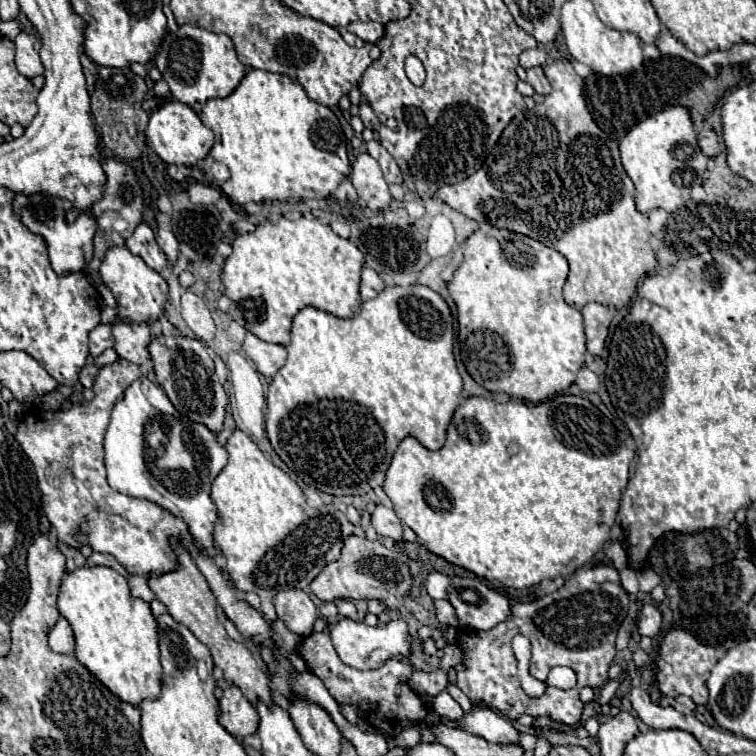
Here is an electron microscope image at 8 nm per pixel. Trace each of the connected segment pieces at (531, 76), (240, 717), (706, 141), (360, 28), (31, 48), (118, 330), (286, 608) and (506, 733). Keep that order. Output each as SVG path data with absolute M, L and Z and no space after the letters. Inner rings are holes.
M540 66L526 70L526 74L528 74L526 82L528 82L528 84L530 84L538 94L546 96L546 94L552 90L552 88L550 88L550 82L544 78L544 72L542 72L542 68L540 68Z
M236 686L224 690L220 698L218 720L238 740L258 730L258 714Z
M700 130L698 132L698 146L706 156L716 156L720 152L718 136L714 134L714 130Z
M352 22L346 30L370 44L376 44L384 36L384 26L378 22Z
M20 32L16 36L14 44L16 44L16 68L18 68L18 72L24 74L26 78L40 76L44 72L42 60L40 60L40 48L42 48L40 36Z
M116 322L112 326L114 350L120 358L142 364L150 358L146 346L150 342L150 326L146 322Z
M292 588L278 592L274 596L274 608L278 618L286 624L288 630L308 636L312 634L312 626L316 622L316 606L304 590Z
M476 708L464 718L466 732L484 738L490 744L520 744L520 732L510 720L496 714L490 708Z

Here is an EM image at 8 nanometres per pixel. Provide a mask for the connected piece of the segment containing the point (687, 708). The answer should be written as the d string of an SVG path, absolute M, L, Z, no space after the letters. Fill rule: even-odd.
M680 695L675 698L675 704L673 707L683 714L690 714L693 713L694 709L696 708L696 704L694 704L691 698Z

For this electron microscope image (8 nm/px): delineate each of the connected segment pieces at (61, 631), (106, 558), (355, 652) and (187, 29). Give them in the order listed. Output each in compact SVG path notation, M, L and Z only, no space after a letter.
M60 618L48 636L50 648L58 654L74 654L74 632L66 618Z
M92 552L90 558L88 558L88 566L108 566L108 568L116 570L118 574L128 576L128 572L124 570L124 566L120 566L120 564L116 562L116 558L112 558L110 554L98 554L98 552Z
M340 618L336 624L332 624L330 628L330 636L332 636L332 644L334 650L338 652L340 660L352 668L360 668L360 670L368 670L368 668L376 668L382 666L386 660L390 658L400 658L400 656L408 656L410 654L410 636L408 636L408 626L402 620L390 622L386 626L366 626L366 624L358 624L352 622L348 618Z
M180 26L176 32L168 32L156 54L156 68L168 82L172 96L188 106L230 96L246 76L246 66L236 58L232 38L198 26Z

